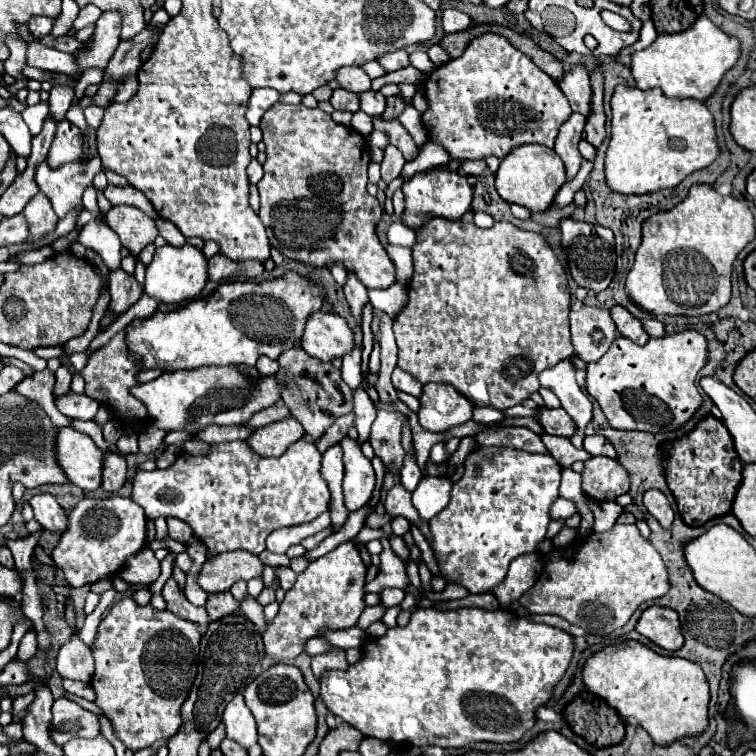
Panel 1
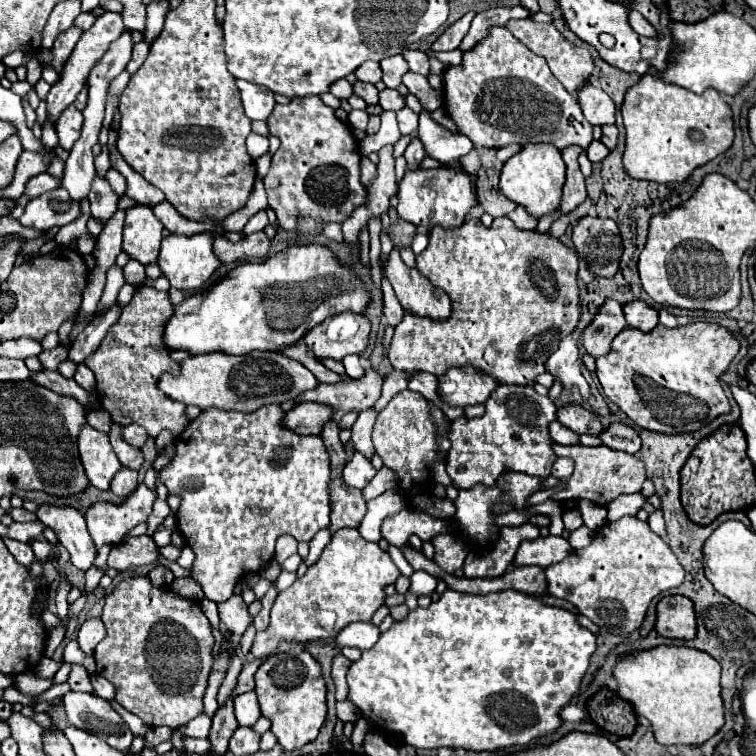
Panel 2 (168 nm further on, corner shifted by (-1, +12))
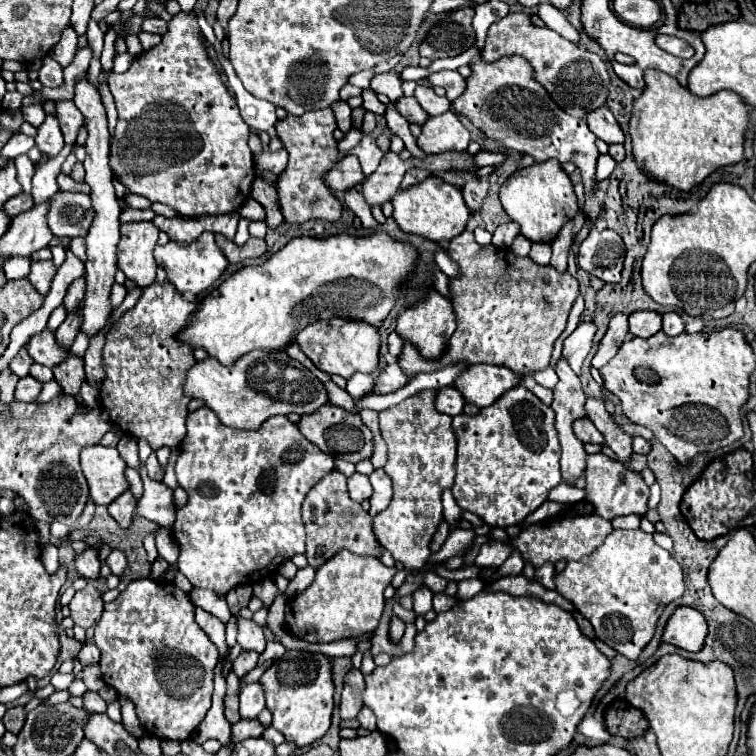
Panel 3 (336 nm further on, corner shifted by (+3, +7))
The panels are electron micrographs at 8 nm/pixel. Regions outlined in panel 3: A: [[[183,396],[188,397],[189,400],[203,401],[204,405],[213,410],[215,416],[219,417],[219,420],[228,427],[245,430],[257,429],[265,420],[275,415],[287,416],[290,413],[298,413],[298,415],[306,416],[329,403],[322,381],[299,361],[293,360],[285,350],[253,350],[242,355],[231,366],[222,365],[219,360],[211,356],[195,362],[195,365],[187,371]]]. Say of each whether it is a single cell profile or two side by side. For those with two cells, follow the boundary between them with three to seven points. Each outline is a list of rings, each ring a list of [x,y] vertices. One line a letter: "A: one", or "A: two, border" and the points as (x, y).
A: one

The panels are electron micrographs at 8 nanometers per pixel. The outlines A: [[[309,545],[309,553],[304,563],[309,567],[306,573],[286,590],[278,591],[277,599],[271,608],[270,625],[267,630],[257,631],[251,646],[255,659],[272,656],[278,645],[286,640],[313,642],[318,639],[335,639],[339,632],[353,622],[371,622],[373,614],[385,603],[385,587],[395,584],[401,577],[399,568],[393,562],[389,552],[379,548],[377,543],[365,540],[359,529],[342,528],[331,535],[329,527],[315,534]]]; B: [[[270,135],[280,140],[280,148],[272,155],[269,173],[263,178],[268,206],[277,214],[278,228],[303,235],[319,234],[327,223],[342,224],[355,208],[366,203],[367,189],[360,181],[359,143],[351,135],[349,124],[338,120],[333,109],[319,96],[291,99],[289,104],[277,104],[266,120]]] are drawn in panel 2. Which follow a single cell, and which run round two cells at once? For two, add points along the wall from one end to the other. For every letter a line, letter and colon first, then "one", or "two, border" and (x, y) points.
A: two, border (332, 535), (316, 562), (309, 567)
B: one

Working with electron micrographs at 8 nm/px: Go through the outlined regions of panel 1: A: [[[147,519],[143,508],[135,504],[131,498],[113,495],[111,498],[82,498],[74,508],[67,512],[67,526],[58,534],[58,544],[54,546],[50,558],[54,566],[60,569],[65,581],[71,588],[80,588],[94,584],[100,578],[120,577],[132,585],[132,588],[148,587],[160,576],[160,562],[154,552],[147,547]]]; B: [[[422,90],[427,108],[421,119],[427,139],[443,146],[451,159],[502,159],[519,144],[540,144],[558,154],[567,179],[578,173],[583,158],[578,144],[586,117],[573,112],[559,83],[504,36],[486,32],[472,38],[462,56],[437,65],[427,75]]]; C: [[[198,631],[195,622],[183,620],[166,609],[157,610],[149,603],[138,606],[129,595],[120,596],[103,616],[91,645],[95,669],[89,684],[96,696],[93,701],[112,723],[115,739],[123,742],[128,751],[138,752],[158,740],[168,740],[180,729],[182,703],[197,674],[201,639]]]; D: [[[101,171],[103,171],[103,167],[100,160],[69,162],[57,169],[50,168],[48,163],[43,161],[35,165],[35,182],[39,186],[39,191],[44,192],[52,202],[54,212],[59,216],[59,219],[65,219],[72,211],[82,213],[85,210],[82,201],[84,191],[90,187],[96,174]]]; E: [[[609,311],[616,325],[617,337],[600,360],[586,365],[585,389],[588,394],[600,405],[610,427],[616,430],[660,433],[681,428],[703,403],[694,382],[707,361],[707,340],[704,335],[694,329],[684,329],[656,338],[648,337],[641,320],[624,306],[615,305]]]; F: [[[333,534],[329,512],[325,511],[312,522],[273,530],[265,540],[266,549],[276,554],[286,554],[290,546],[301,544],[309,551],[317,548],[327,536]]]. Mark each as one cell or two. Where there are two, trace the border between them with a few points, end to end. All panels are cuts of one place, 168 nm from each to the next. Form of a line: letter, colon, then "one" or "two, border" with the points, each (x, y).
A: two, border (146, 546), (136, 554), (131, 555), (124, 562), (118, 575)
B: two, border (571, 110), (558, 128), (553, 147)
C: one
D: one
E: two, border (617, 335), (623, 335), (640, 345), (649, 337)
F: two, border (330, 527), (324, 527), (308, 535), (301, 543)

